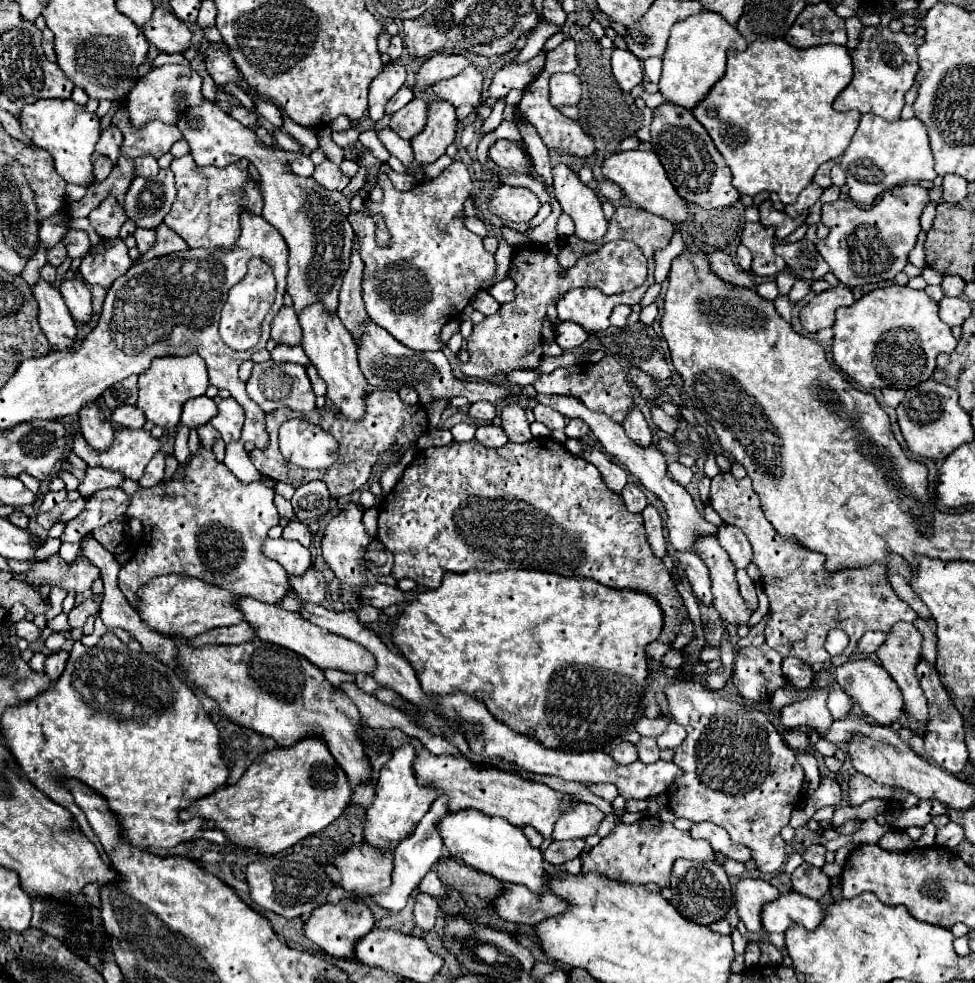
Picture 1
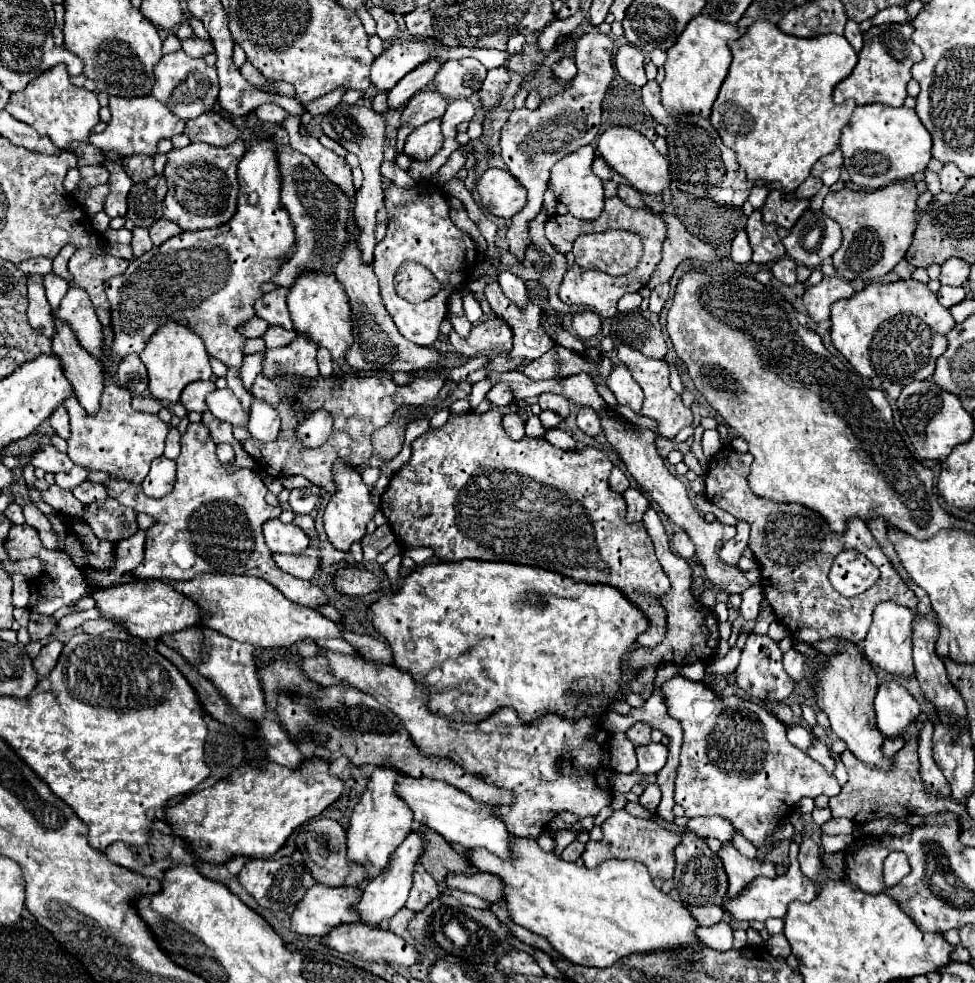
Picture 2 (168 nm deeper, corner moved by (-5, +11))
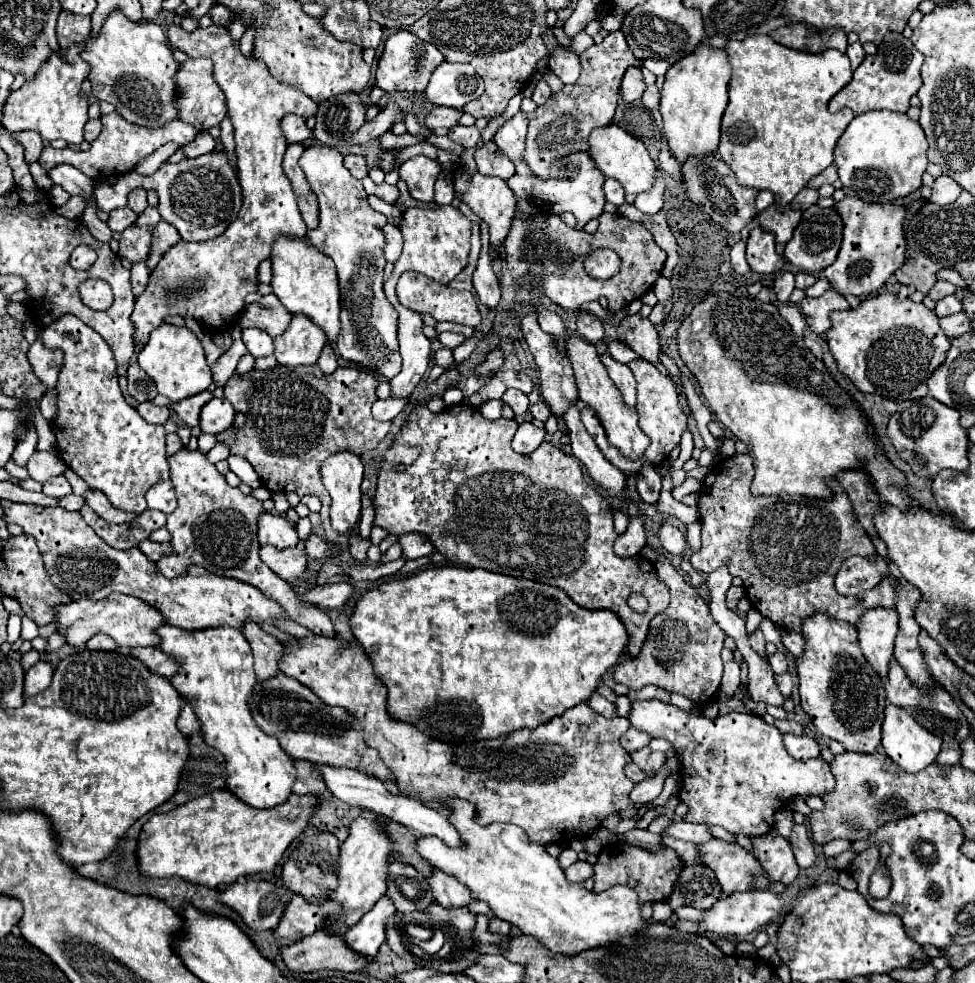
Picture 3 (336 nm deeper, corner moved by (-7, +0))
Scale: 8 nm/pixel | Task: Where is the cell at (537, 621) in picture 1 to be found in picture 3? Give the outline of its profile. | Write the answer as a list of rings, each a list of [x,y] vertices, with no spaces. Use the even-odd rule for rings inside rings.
[[[429,567],[423,569],[411,577],[405,579],[393,579],[387,583],[381,583],[379,587],[367,591],[359,601],[357,607],[353,609],[353,615],[349,619],[351,631],[355,639],[361,643],[363,651],[369,655],[371,665],[375,667],[375,675],[383,679],[383,685],[387,687],[387,713],[395,721],[409,723],[417,727],[423,735],[437,739],[437,741],[447,741],[447,743],[463,743],[463,741],[481,741],[489,737],[501,737],[505,733],[529,727],[535,729],[541,723],[551,721],[553,717],[563,715],[567,709],[585,703],[597,689],[601,675],[619,663],[619,657],[623,655],[629,635],[623,627],[623,623],[617,619],[615,613],[611,611],[585,611],[583,607],[575,605],[565,591],[529,581],[529,579],[517,579],[509,575],[499,575],[493,571],[483,571],[483,569],[467,569],[467,567]]]

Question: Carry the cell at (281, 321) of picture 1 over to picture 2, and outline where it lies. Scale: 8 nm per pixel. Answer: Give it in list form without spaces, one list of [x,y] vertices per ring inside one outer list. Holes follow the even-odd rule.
[[[277,288],[277,290],[265,294],[261,300],[255,302],[257,316],[267,320],[273,326],[293,330],[293,322],[291,322],[289,310],[287,310],[287,296],[289,296],[289,288]]]

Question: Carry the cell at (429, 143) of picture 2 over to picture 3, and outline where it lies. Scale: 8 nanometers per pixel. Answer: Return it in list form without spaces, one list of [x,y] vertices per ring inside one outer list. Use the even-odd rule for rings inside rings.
[[[411,157],[399,167],[399,177],[407,183],[413,199],[421,203],[433,201],[433,185],[441,173],[441,165],[429,157]]]

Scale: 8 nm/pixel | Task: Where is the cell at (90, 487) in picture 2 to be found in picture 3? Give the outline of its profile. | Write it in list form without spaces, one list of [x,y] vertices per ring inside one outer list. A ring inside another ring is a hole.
[[[71,493],[71,495],[63,497],[63,499],[59,499],[59,505],[61,505],[65,511],[79,511],[79,509],[85,505],[85,501],[83,501],[83,497]]]

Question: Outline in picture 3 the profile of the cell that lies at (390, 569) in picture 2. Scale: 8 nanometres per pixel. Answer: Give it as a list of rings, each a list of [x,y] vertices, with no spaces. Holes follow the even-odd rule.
[[[407,533],[407,535],[401,535],[397,541],[403,547],[403,557],[405,559],[425,557],[425,555],[433,555],[437,551],[435,545],[429,541],[429,537],[421,535],[421,533]]]

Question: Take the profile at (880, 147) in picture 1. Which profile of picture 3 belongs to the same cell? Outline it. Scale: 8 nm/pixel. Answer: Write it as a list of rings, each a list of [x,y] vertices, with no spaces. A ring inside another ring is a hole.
[[[869,111],[863,115],[857,115],[845,133],[839,137],[837,147],[833,151],[835,165],[839,169],[839,179],[845,187],[855,191],[855,195],[867,203],[891,203],[893,199],[905,197],[911,191],[921,187],[921,175],[927,167],[927,139],[923,135],[923,129],[917,121],[911,121],[905,113],[895,111]]]

